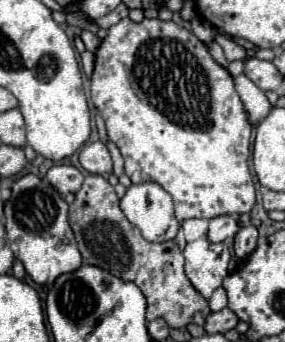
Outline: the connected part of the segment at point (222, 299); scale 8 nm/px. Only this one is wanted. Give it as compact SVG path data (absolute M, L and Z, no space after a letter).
M219 287L213 293L213 297L209 299L209 307L211 307L211 311L221 311L223 307L227 307L227 293L225 293L223 287Z

